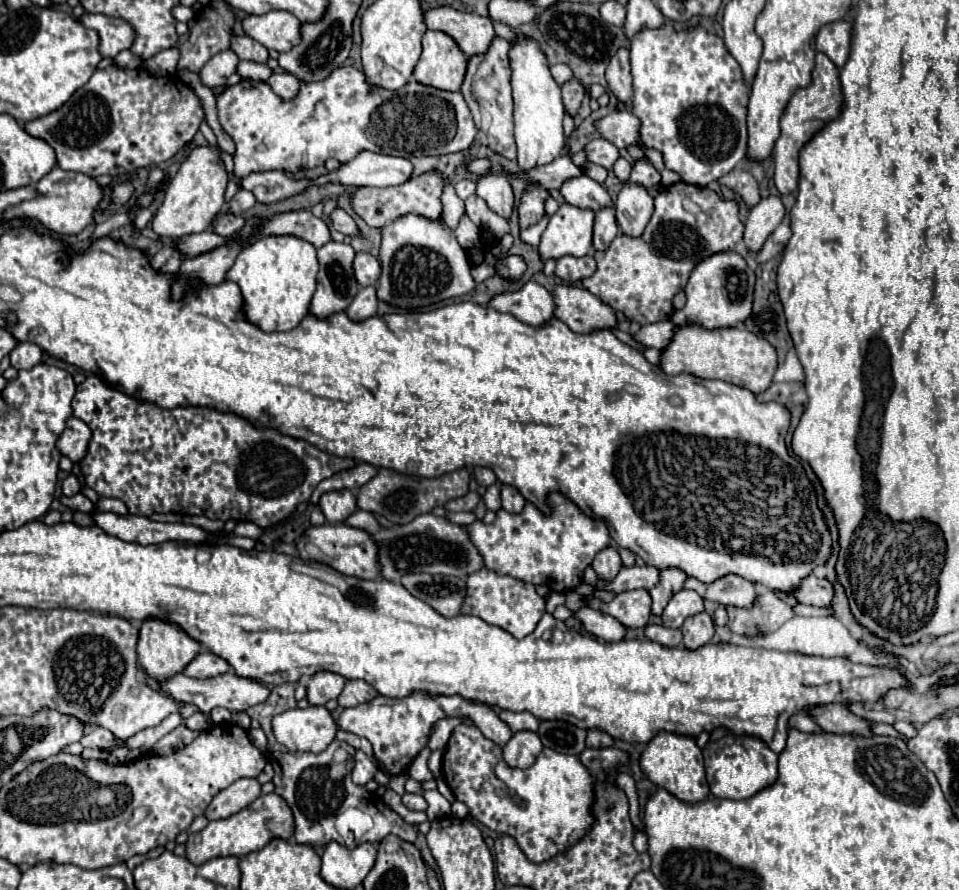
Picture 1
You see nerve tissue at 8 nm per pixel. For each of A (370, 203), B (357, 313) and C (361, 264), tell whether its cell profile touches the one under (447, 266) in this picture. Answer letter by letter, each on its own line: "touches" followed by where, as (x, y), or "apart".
A: touches (410, 212)
B: touches (376, 293)
C: touches (380, 271)

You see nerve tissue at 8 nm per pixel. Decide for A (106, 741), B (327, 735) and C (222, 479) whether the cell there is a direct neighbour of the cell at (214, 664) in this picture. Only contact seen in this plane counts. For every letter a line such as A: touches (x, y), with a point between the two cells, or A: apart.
A: apart
B: apart
C: apart

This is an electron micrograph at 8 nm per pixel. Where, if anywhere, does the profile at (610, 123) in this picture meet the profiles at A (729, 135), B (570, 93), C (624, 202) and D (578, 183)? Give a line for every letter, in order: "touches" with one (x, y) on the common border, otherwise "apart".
A: touches (639, 123)
B: apart
C: apart
D: apart

